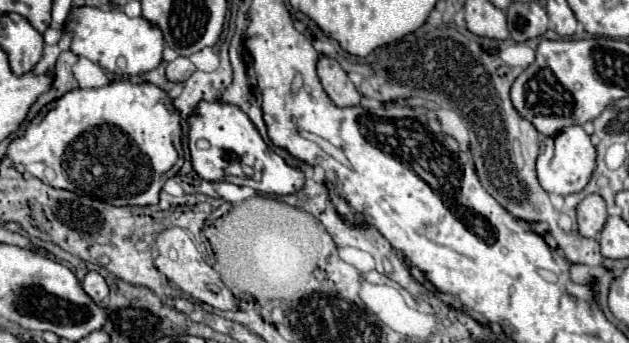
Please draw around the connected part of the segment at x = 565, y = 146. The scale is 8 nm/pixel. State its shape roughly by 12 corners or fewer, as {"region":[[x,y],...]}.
{"region":[[582,126],[544,138],[536,176],[550,194],[580,192],[596,148]]}

